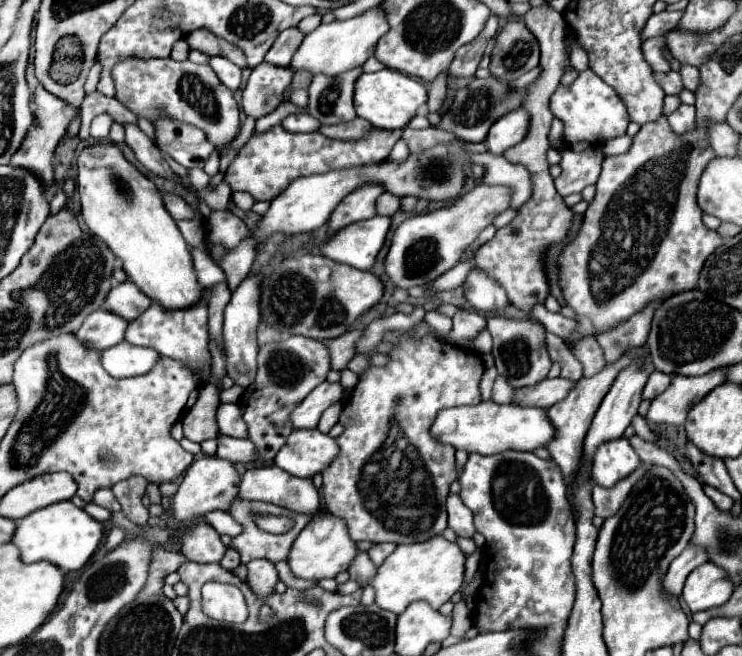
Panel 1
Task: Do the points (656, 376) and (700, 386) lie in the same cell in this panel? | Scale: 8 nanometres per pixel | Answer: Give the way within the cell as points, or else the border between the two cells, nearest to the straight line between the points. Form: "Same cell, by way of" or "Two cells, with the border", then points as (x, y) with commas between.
Two cells, with the border (652, 400), (655, 399), (657, 395), (664, 393), (669, 388), (669, 385), (672, 381), (672, 376)

